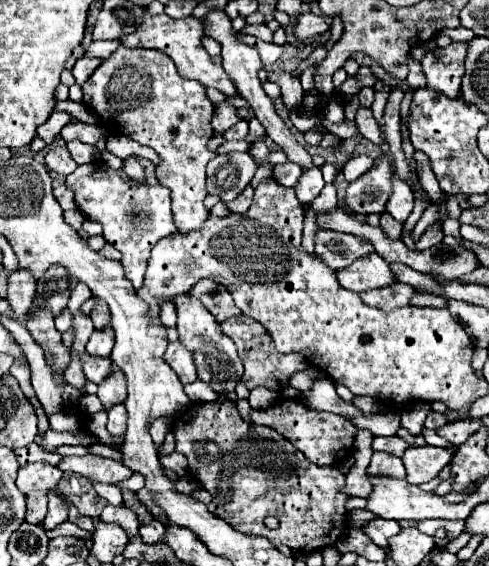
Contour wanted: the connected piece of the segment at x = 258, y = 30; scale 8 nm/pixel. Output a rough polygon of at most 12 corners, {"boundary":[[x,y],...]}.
{"boundary":[[245,24],[243,34],[257,36],[267,42],[273,32],[265,24]]}

